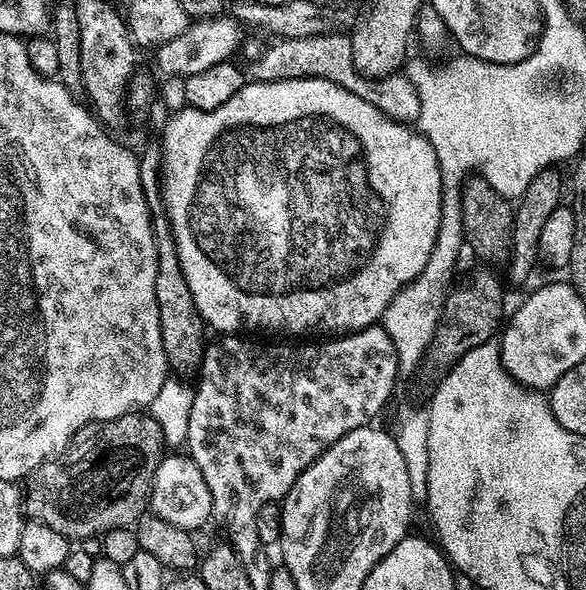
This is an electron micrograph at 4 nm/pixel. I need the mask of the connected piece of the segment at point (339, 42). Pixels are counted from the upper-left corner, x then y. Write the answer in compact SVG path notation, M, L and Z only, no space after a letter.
M345 32L317 35L315 37L297 37L278 39L267 52L261 64L266 79L303 79L319 75L358 97L365 98L373 106L380 108L390 120L411 122L419 114L419 95L413 82L406 74L381 76L375 81L362 77L353 66L352 42Z

